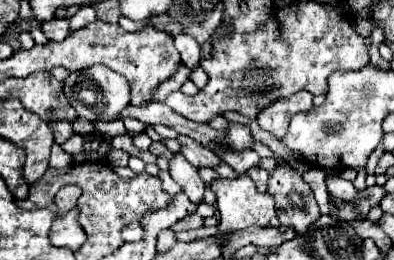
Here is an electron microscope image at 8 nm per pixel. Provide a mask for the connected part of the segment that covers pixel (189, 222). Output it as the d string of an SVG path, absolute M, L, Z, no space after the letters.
M192 213L192 215L188 215L188 217L180 219L180 221L172 225L171 229L174 229L174 233L178 233L186 229L198 229L198 227L200 227L200 221L204 222L204 218L201 217L200 219L196 213Z

